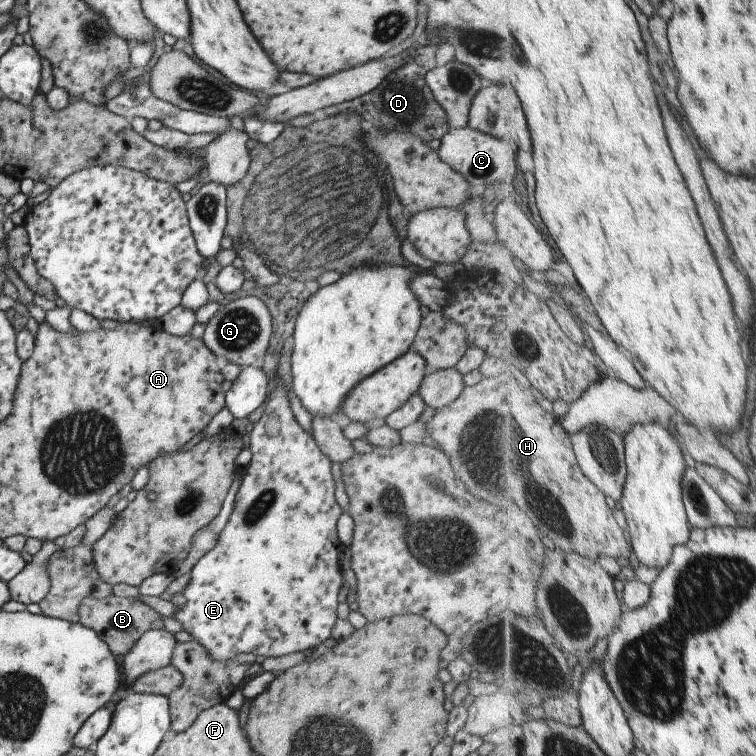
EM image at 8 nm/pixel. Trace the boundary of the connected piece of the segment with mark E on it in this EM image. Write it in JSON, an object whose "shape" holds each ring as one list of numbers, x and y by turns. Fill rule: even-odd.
{"shape":[[273,376,273,388,269,392,269,398,262,406,262,414,256,420,251,432,249,433,249,452,251,453,250,462,244,467,241,473,241,482,234,496,232,511,229,518,220,530,218,539,213,539,212,543,206,548,206,553,201,556,190,568,191,578,187,582,187,586,178,594,172,594,170,602,173,604,173,618,177,620,177,624,183,628,193,641,201,644,207,652,207,656,211,660,231,660,235,656,243,653,251,653,255,656,276,657,293,654,293,652,305,652,309,648,315,649,319,644,323,643,331,635,333,627,339,623,335,610,337,608,338,590,343,585,341,581,341,571,337,562,337,556,342,549,335,524,337,518,341,516,341,509,335,503,333,496,334,484,331,475,331,462,315,444,312,436,307,434,305,430,299,426,293,414,291,406,289,406,289,398,287,392,281,384,281,378]]}

